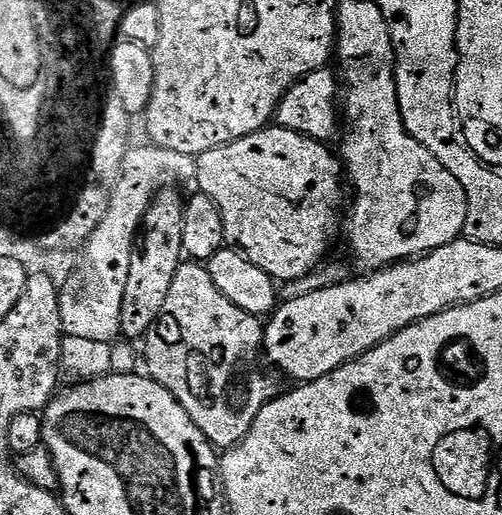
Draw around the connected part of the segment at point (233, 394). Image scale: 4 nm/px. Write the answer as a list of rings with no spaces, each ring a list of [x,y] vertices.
[[[181,263],[178,267],[178,271],[174,275],[174,283],[170,283],[170,292],[166,294],[166,303],[162,306],[162,311],[158,315],[158,319],[155,325],[153,325],[152,330],[148,332],[143,345],[144,357],[148,360],[147,376],[157,381],[162,387],[166,387],[166,391],[170,391],[170,395],[174,395],[174,399],[178,399],[178,403],[182,403],[186,415],[190,415],[190,419],[194,419],[198,431],[202,431],[202,435],[206,435],[206,439],[211,445],[215,445],[217,450],[227,451],[235,449],[242,439],[246,439],[246,435],[256,418],[258,408],[258,400],[256,401],[256,380],[260,377],[260,361],[262,365],[264,325],[261,318],[254,316],[252,313],[242,311],[242,307],[234,307],[234,303],[230,303],[230,299],[226,299],[226,295],[222,295],[222,291],[218,291],[218,287],[214,287],[214,279],[210,279],[207,268],[203,264]]]

